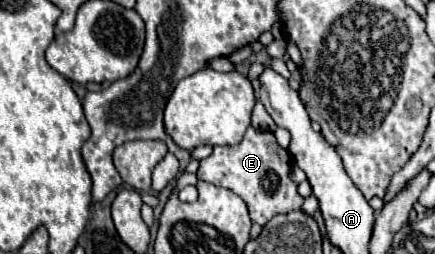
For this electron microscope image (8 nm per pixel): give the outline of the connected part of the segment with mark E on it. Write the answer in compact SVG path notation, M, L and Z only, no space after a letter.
M250 126L242 142L232 146L214 146L212 156L200 162L196 176L204 182L228 188L238 194L246 202L252 222L264 226L278 214L300 210L304 202L302 196L298 196L296 184L290 178L290 168L290 152L276 142L276 136L270 130L256 130Z

